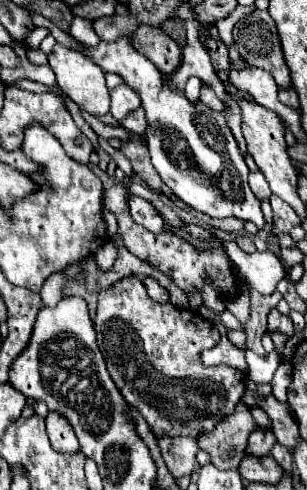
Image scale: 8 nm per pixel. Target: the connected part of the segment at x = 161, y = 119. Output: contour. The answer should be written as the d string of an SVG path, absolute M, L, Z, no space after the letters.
M126 37L114 43L100 43L98 47L82 47L80 53L92 59L92 63L102 67L106 73L122 75L126 85L140 93L142 107L150 123L144 137L150 149L152 165L178 199L216 219L236 217L252 221L260 229L264 227L266 221L260 201L248 185L248 167L222 113L208 109L204 103L192 107L186 101L184 91L166 87L156 65L132 49L130 39Z

